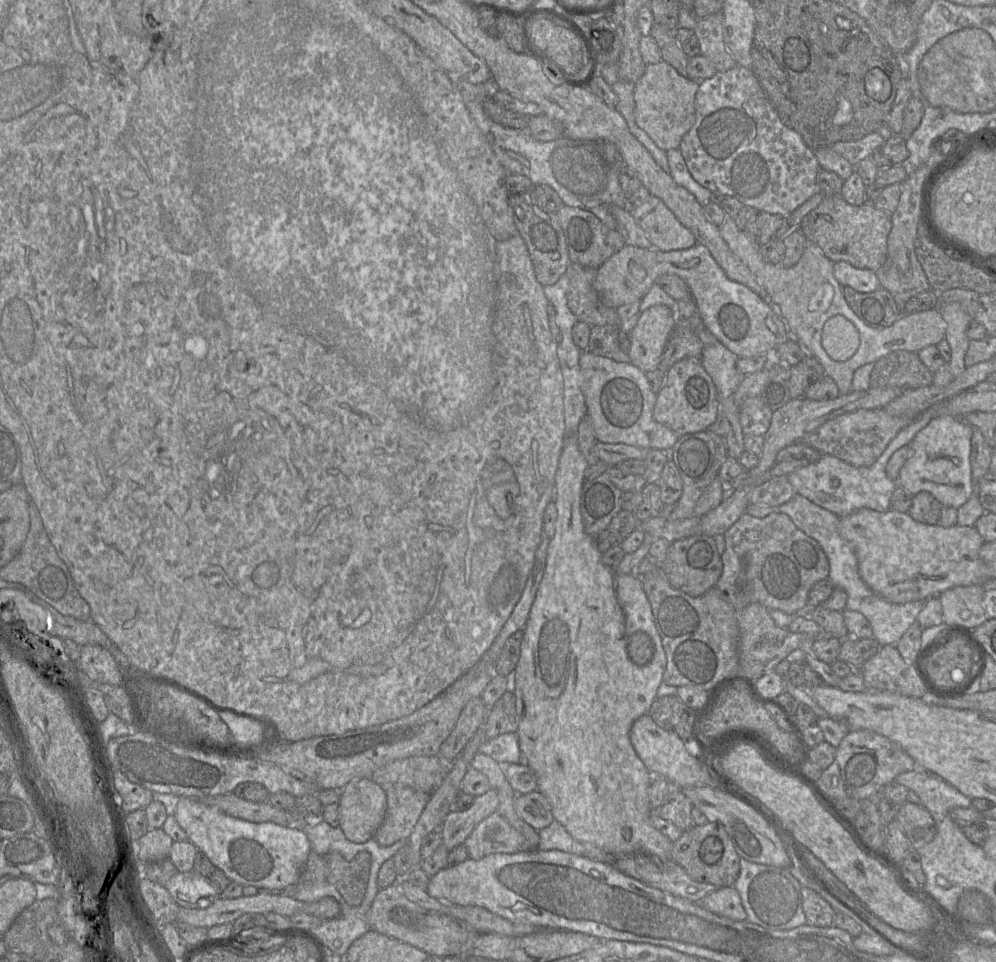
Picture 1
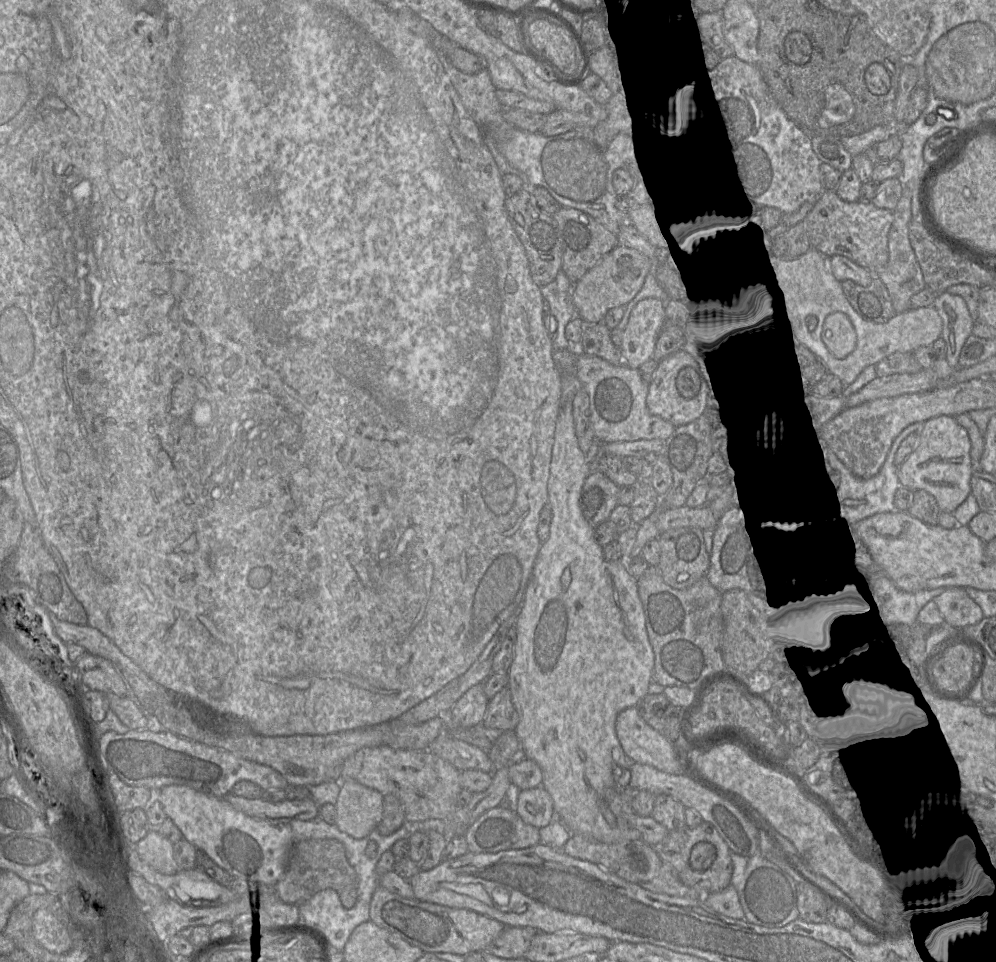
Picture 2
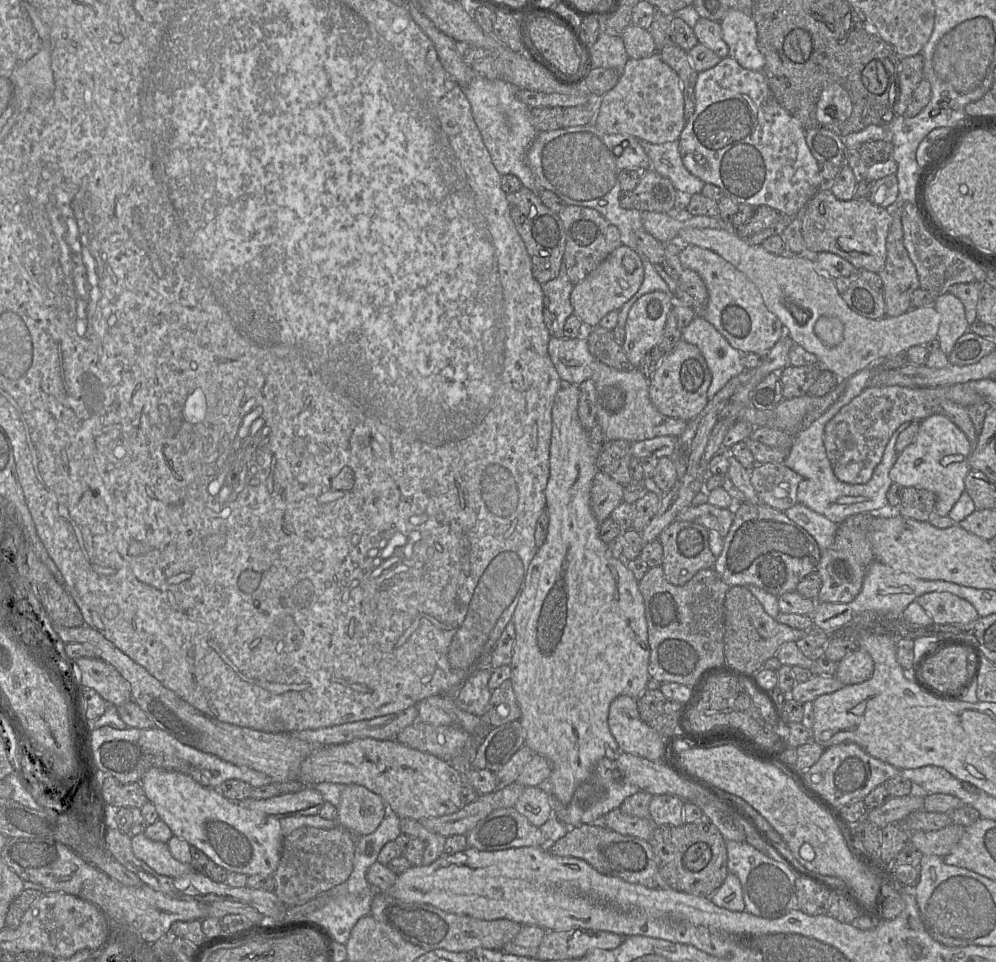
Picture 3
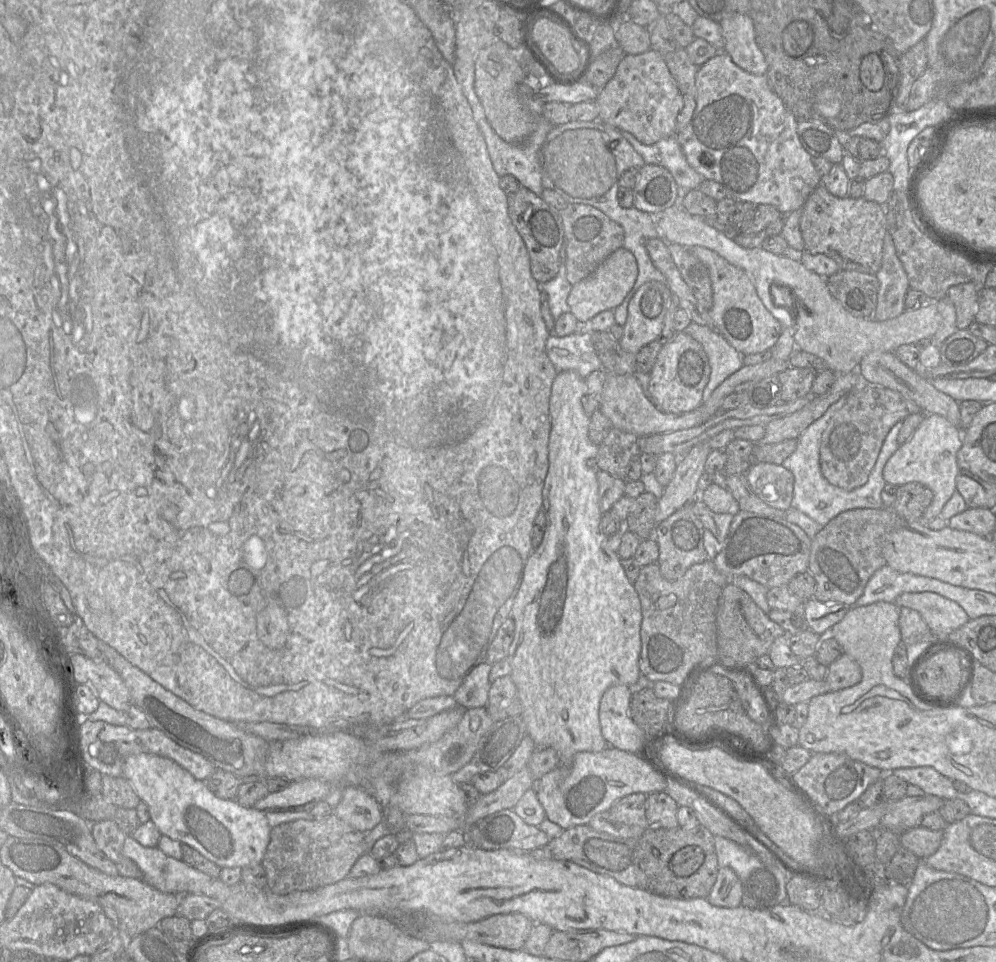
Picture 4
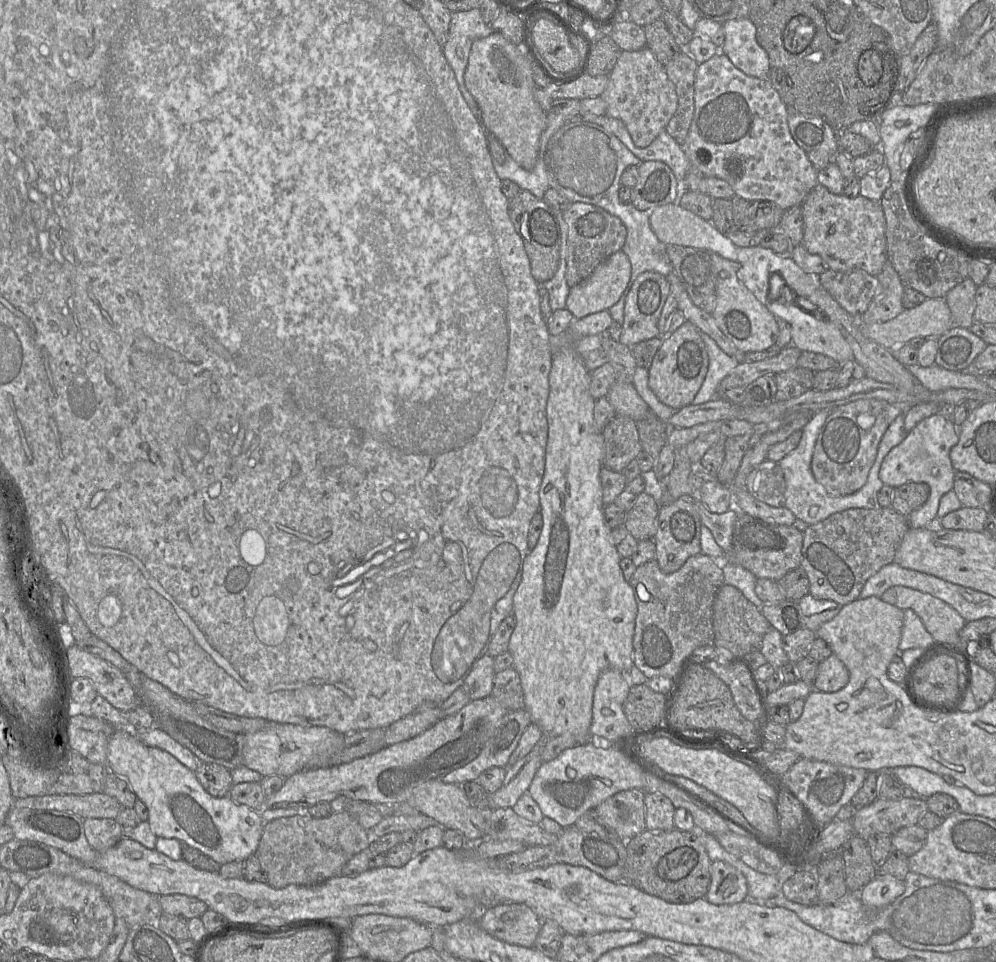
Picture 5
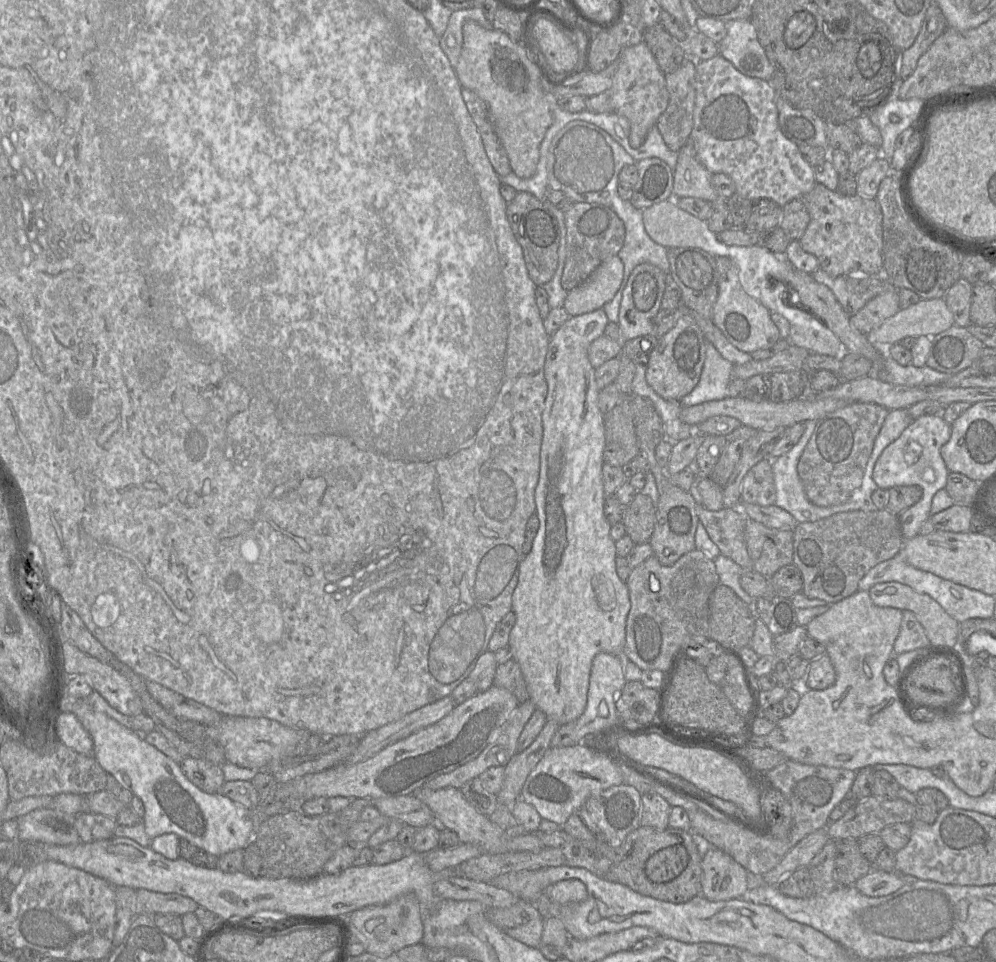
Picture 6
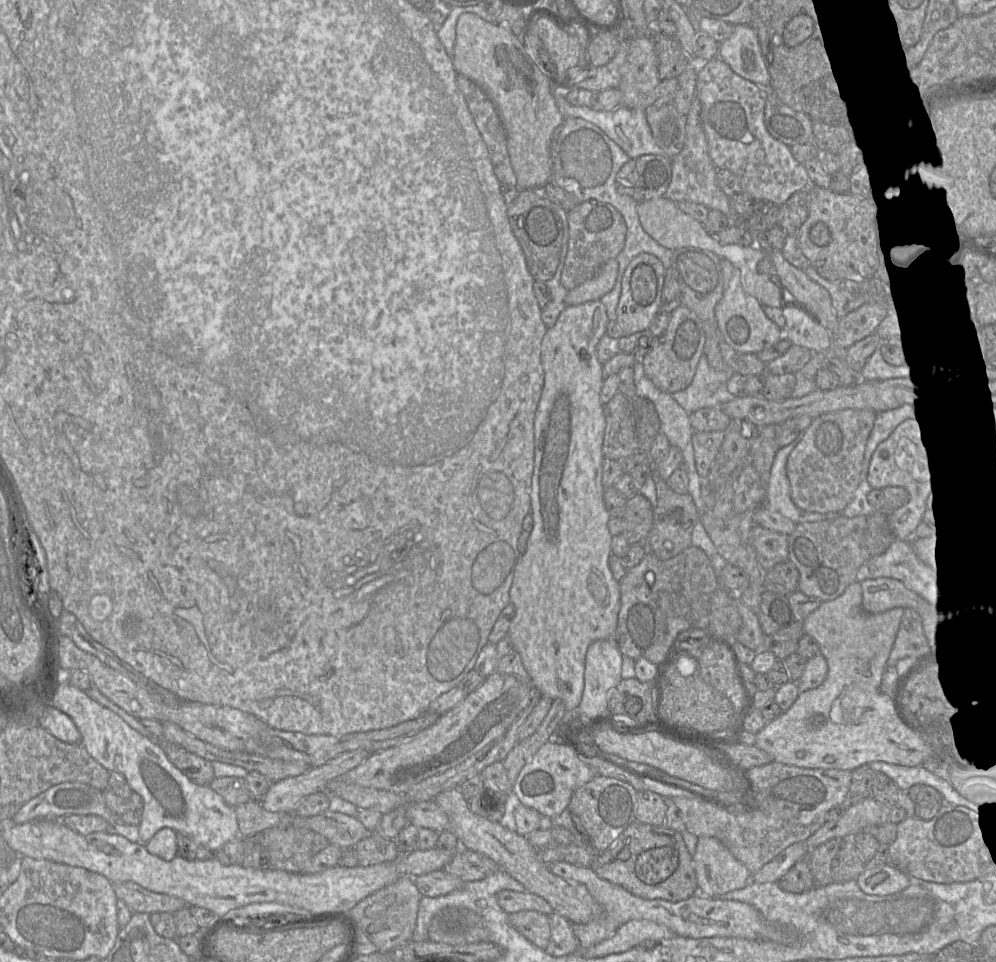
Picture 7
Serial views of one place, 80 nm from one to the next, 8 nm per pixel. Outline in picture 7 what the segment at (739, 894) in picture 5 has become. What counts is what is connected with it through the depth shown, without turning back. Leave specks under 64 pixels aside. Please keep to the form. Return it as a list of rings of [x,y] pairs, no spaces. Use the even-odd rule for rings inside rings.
[[[698,837],[692,858],[698,883],[694,896],[718,898],[747,886],[751,872],[718,839]]]

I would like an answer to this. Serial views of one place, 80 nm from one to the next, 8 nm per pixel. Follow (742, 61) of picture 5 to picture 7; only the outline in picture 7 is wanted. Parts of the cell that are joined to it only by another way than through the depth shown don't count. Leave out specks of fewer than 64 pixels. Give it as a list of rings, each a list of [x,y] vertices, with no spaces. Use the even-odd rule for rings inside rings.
[[[750,24],[733,25],[732,34],[719,43],[717,56],[739,76],[763,89],[771,88],[761,47]]]

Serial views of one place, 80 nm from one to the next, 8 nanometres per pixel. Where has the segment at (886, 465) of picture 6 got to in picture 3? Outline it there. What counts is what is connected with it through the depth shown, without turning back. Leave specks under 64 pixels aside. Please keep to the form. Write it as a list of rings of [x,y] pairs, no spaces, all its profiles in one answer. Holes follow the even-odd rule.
[[[936,413],[920,422],[916,438],[897,455],[889,476],[893,483],[902,487],[932,491],[936,495],[933,516],[947,516],[965,491],[965,478],[971,470],[971,452],[972,447],[965,433],[947,416]]]

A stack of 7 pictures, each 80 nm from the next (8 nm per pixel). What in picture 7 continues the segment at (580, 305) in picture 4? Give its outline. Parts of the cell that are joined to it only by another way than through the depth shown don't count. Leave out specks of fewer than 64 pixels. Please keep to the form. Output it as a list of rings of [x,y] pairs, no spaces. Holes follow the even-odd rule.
[[[615,258],[609,260],[593,278],[568,291],[564,303],[570,306],[600,300],[613,289],[617,276],[618,263]]]

